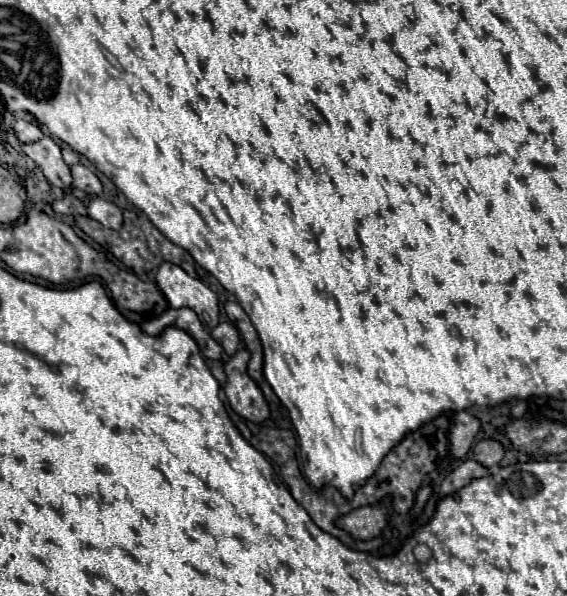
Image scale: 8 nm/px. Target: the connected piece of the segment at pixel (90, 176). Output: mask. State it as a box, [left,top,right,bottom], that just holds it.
[71,163,103,195]

